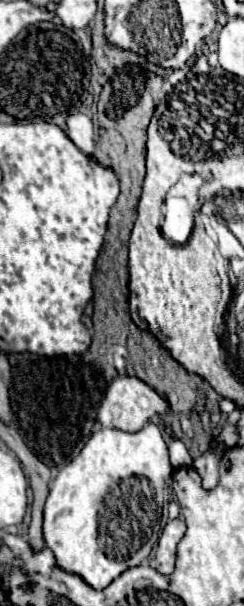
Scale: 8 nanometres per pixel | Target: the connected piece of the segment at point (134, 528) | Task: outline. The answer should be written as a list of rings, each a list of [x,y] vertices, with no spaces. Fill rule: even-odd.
[[[148,422],[138,432],[122,432],[116,428],[96,430],[82,448],[82,452],[58,472],[58,476],[50,486],[50,496],[44,506],[44,540],[46,546],[54,552],[58,566],[82,576],[96,590],[106,588],[128,568],[140,566],[148,558],[152,546],[158,540],[160,512],[156,508],[163,506],[163,492],[167,486],[166,480],[170,476],[172,476],[172,464],[168,458],[168,446],[156,424]],[[142,478],[150,480],[148,486],[150,500],[138,498],[138,496],[148,496],[148,492],[142,490],[140,486]],[[94,548],[102,548],[104,556],[90,556],[88,552]]]

